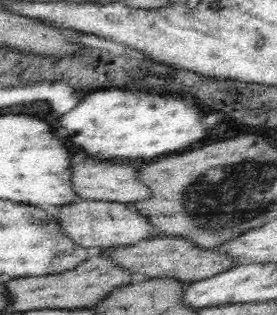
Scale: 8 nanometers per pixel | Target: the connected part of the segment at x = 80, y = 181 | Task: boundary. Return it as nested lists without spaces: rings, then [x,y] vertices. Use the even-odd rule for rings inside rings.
[[[74,153],[70,161],[70,179],[72,179],[72,191],[80,199],[92,199],[92,201],[110,201],[110,203],[132,203],[148,197],[148,189],[140,183],[134,183],[134,169],[126,165],[108,165],[98,163],[96,159],[86,157],[84,153]]]

